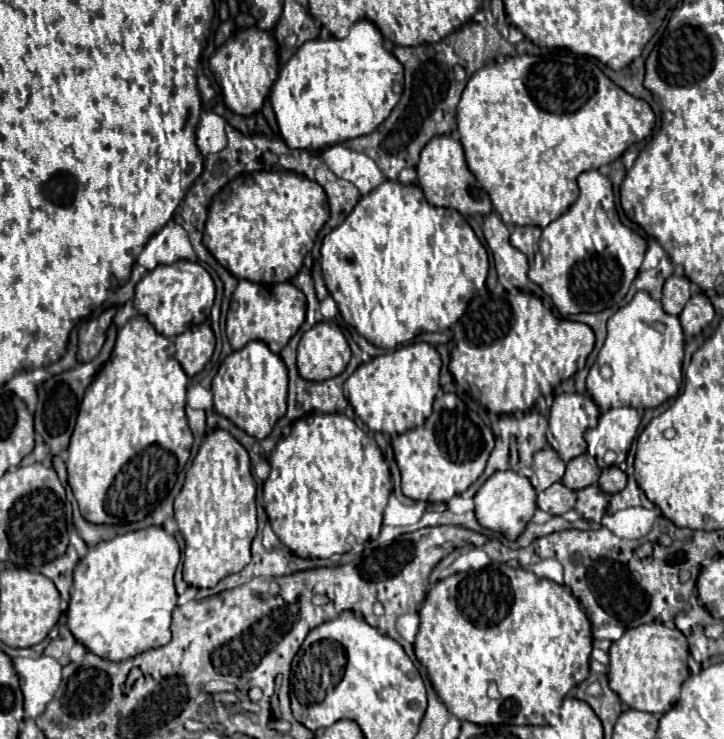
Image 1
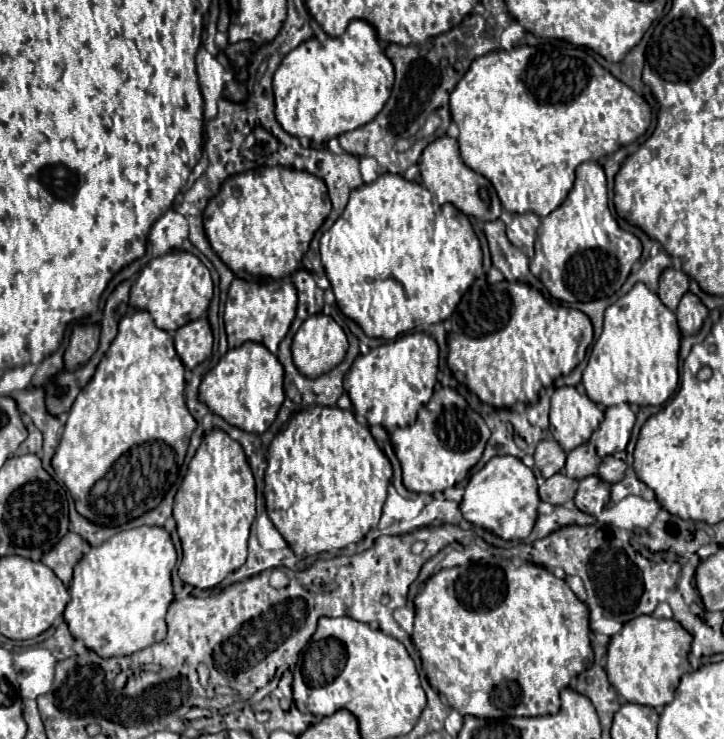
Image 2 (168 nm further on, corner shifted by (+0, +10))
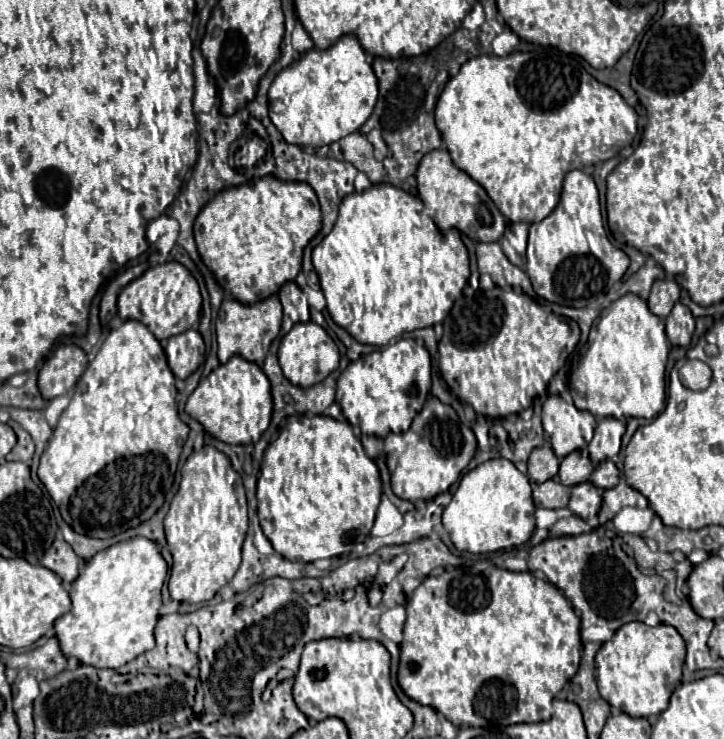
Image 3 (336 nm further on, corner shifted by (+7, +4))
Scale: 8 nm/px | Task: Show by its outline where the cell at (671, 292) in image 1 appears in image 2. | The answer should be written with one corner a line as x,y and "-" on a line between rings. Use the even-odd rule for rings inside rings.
669,267
661,273
657,295
663,301
663,305
667,305
671,311
675,311
681,297
687,293
687,289
689,289
689,277
683,271

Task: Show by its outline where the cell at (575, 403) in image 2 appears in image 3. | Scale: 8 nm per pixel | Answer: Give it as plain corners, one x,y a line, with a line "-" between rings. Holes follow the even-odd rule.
549,395
546,403
542,405
542,426
546,441
551,444
558,459
566,457
572,451
586,449
594,435
594,415
588,411
576,409
572,403
566,403
559,395

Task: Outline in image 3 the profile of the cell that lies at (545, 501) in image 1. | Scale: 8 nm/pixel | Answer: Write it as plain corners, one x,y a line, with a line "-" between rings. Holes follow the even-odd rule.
554,479
544,481
544,483
534,487
534,503
536,503
536,507
558,509
558,507
566,507
568,499
570,499
568,487
564,487
562,483
558,483

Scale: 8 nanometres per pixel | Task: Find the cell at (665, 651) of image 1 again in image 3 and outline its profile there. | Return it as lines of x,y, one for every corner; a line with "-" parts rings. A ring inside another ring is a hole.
640,621
626,623
596,653
598,691
608,705
618,707
630,717
660,715
668,707
668,699
682,679
684,657
686,645
674,627
648,627

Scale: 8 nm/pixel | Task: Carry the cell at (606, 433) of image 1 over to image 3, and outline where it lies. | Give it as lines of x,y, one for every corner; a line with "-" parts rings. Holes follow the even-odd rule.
604,417
598,421
596,431
594,431
594,439
588,445
590,459
594,465
618,455
624,431
626,431
626,425
614,417

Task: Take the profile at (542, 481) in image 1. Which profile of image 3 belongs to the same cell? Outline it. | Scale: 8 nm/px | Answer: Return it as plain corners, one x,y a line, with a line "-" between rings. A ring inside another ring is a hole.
546,443
542,447
536,447
530,453
527,476
534,483
544,483
558,475
558,467
560,467
560,459
554,455
552,447

